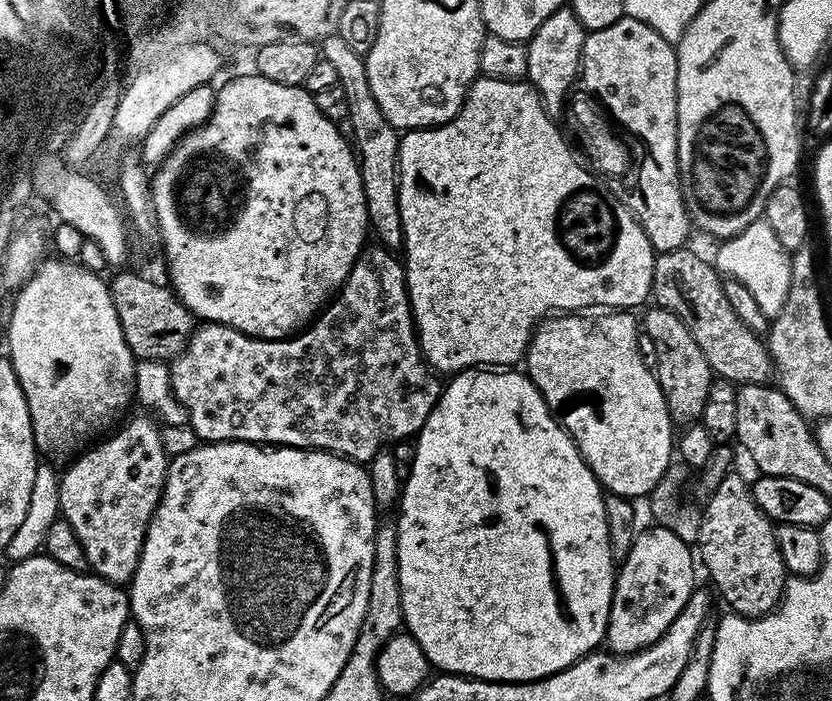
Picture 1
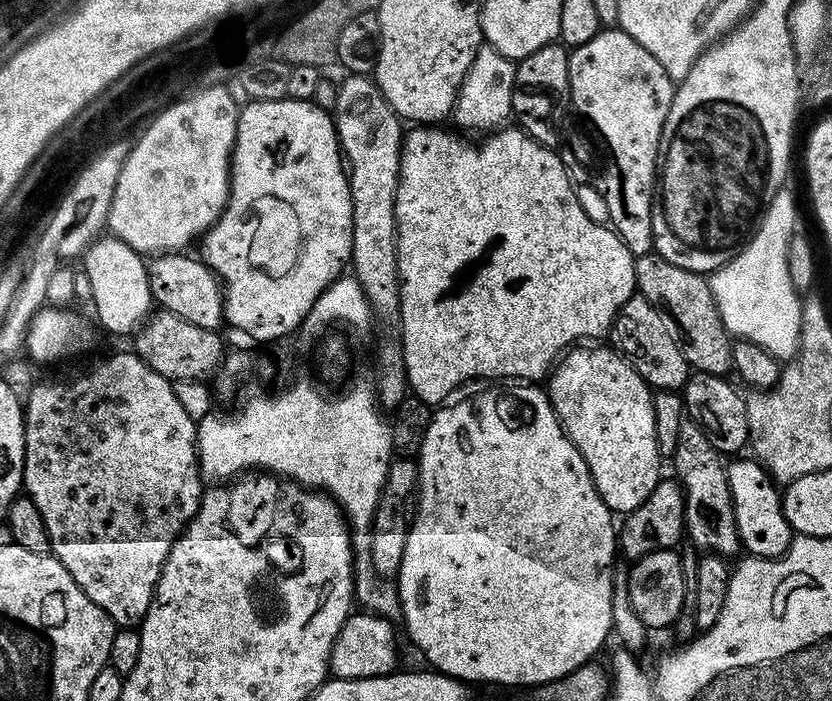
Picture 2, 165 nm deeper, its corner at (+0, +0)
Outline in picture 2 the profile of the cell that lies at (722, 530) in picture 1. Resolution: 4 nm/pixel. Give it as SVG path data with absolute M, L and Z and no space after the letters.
M685 418L682 422L674 463L677 472L675 475L682 481L684 491L684 527L687 539L697 549L707 550L723 558L731 558L736 551L740 552L742 547L738 526L735 524L725 457L691 418Z

